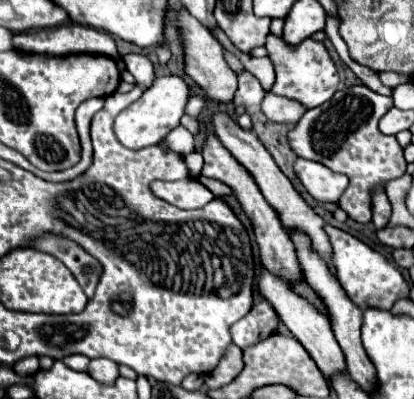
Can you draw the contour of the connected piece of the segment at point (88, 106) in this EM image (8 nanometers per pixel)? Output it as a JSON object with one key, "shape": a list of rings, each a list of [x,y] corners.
{"shape":[[[103,97],[90,98],[84,101],[78,109],[76,109],[76,129],[80,135],[80,143],[82,143],[82,159],[72,167],[76,171],[76,175],[80,175],[82,171],[88,169],[88,165],[92,163],[92,143],[90,143],[90,119],[94,117],[94,113],[104,105]]]}

